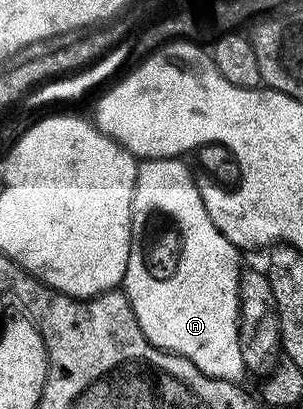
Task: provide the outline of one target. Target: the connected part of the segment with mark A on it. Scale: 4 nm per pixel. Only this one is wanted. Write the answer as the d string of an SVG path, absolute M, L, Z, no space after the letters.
M180 157L175 158L146 158L138 165L135 192L132 196L132 250L129 253L127 272L124 274L122 289L128 296L132 311L139 321L140 330L147 336L149 342L155 344L161 350L171 351L185 359L190 359L193 364L208 378L222 378L228 382L237 382L247 374L243 362L243 354L240 352L240 284L243 275L241 268L242 251L219 232L215 224L211 224L211 216L207 216L207 210L203 207L201 188L198 179L193 179L189 166Z

